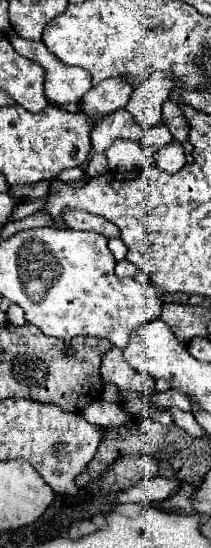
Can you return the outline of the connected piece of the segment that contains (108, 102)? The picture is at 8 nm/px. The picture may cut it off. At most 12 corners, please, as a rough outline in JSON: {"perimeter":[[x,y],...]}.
{"perimeter":[[125,76],[95,84],[81,100],[91,118],[125,108],[135,92]]}

